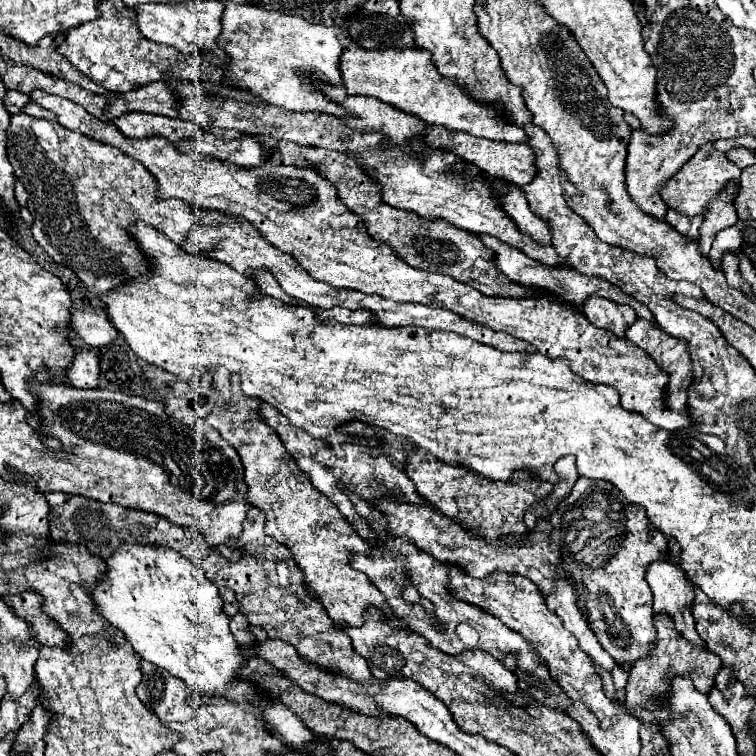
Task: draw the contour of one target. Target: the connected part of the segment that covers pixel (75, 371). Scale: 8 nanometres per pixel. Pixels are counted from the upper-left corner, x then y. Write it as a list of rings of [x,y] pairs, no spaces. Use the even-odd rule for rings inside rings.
[[[80,350],[68,370],[68,380],[74,388],[96,388],[100,376],[100,356],[94,350]]]

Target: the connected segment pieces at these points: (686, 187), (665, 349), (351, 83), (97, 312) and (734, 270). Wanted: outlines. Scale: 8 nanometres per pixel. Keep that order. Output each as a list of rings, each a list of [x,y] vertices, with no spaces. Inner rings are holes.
[[[704,144],[682,168],[680,172],[668,180],[668,184],[662,190],[662,200],[670,206],[676,208],[682,214],[688,216],[702,216],[704,210],[708,208],[712,196],[718,196],[728,184],[736,186],[736,194],[740,190],[740,168],[736,164],[732,164],[730,160],[726,160],[724,152],[718,152],[712,148],[712,144]]]
[[[638,318],[626,332],[626,338],[632,340],[636,346],[640,346],[642,350],[646,350],[654,362],[666,370],[670,374],[670,382],[666,386],[666,404],[672,408],[672,410],[678,410],[682,412],[684,406],[686,406],[686,400],[688,400],[688,386],[692,382],[692,358],[690,358],[690,352],[688,352],[688,346],[684,344],[684,340],[676,340],[674,336],[668,336],[666,332],[662,332],[654,322],[650,320],[644,320],[644,318]]]
[[[348,44],[348,48],[340,56],[340,72],[344,86],[350,94],[374,96],[384,100],[404,112],[412,112],[420,116],[428,124],[444,126],[468,132],[472,136],[488,138],[488,140],[504,140],[504,142],[528,142],[528,134],[516,126],[508,124],[508,120],[500,120],[492,108],[484,108],[484,104],[476,104],[476,100],[468,100],[464,96],[464,88],[446,76],[440,76],[436,64],[432,64],[432,54],[424,48],[408,48],[408,50],[380,50],[370,52],[360,48],[358,44]]]
[[[82,308],[72,310],[70,328],[80,334],[80,338],[88,346],[108,346],[118,338],[118,332],[112,328],[112,322],[108,320],[106,308]]]
[[[726,252],[726,254],[724,254],[724,258],[722,258],[722,270],[724,270],[726,280],[728,280],[728,284],[730,284],[732,288],[738,288],[738,290],[750,294],[750,286],[742,280],[742,276],[740,276],[740,272],[738,272],[738,258],[736,258],[732,252]]]

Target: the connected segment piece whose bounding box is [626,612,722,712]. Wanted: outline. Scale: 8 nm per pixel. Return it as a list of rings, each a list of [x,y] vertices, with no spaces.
[[[664,612],[662,614],[654,614],[654,626],[656,626],[656,632],[658,632],[658,636],[656,636],[656,648],[652,650],[650,658],[638,660],[630,668],[630,678],[628,678],[628,686],[626,686],[626,708],[640,706],[640,708],[650,708],[652,712],[656,712],[656,710],[668,710],[666,698],[668,698],[668,692],[670,692],[672,678],[676,678],[676,676],[694,680],[694,686],[700,692],[706,694],[712,688],[714,680],[710,680],[710,672],[706,672],[704,668],[712,668],[712,676],[716,676],[716,672],[722,666],[722,662],[720,662],[720,658],[716,658],[716,654],[708,652],[706,648],[688,644],[676,632],[670,616],[666,616]]]

